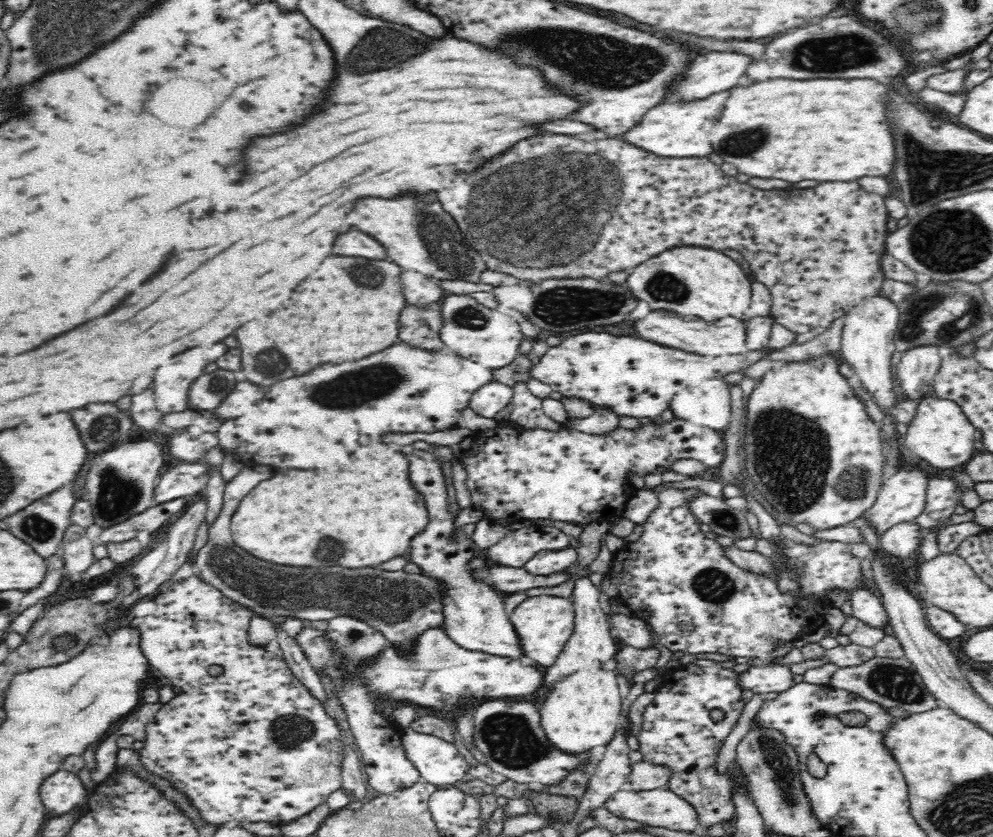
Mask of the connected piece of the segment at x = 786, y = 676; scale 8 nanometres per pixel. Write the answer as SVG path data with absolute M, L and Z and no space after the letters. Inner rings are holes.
M771 663L764 666L750 666L740 674L740 684L743 689L750 689L754 694L768 694L768 692L786 692L796 684L796 676L792 668Z

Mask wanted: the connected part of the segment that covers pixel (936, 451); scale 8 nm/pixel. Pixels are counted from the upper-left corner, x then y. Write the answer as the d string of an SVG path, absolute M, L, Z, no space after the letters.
M930 394L917 401L916 414L907 425L908 431L901 446L913 455L928 462L934 470L943 472L955 466L966 464L976 453L974 436L977 429L956 401L946 400Z

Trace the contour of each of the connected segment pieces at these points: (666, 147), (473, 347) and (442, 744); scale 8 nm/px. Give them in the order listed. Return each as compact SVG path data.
M724 92L712 94L710 98L696 102L665 100L645 112L642 118L619 138L635 148L640 148L640 151L649 152L650 155L660 156L662 159L707 157L713 152L709 130L715 123L716 116L719 116L724 100Z
M446 296L440 301L440 309L439 337L445 348L454 354L482 360L483 364L488 364L493 370L501 369L516 359L520 342L525 336L514 318L496 309L486 308L470 296Z
M410 727L403 729L401 747L421 779L439 787L462 780L470 767L454 743L414 732Z

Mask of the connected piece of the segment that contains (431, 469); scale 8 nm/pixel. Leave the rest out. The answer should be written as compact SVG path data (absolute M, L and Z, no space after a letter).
M414 450L414 454L408 456L410 460L410 472L412 482L424 492L428 506L428 526L426 530L416 536L411 546L412 552L408 554L408 561L420 566L422 573L436 577L440 583L446 585L444 594L444 622L451 640L461 648L472 652L484 652L492 656L510 660L522 660L526 653L521 646L521 638L508 617L505 596L499 594L493 588L483 583L477 583L471 577L471 571L467 568L468 562L474 558L474 542L468 538L464 529L456 532L458 540L451 540L451 532L454 528L454 514L449 510L447 501L448 492L442 469L435 458L426 450Z

